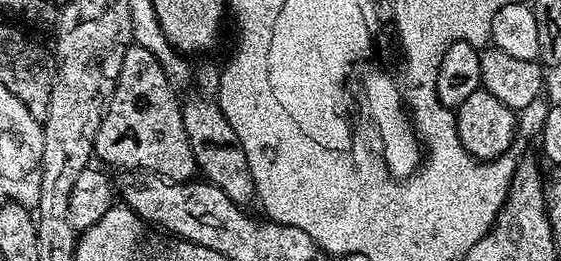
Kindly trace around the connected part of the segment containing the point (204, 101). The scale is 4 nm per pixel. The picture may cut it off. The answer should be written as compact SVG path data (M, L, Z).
M190 95L181 106L181 121L187 142L191 146L191 154L195 158L200 175L208 183L219 186L231 202L245 206L255 196L253 175L247 166L247 154L243 154L243 142L235 138L235 130L231 130L231 122L223 114L216 99L205 96Z

